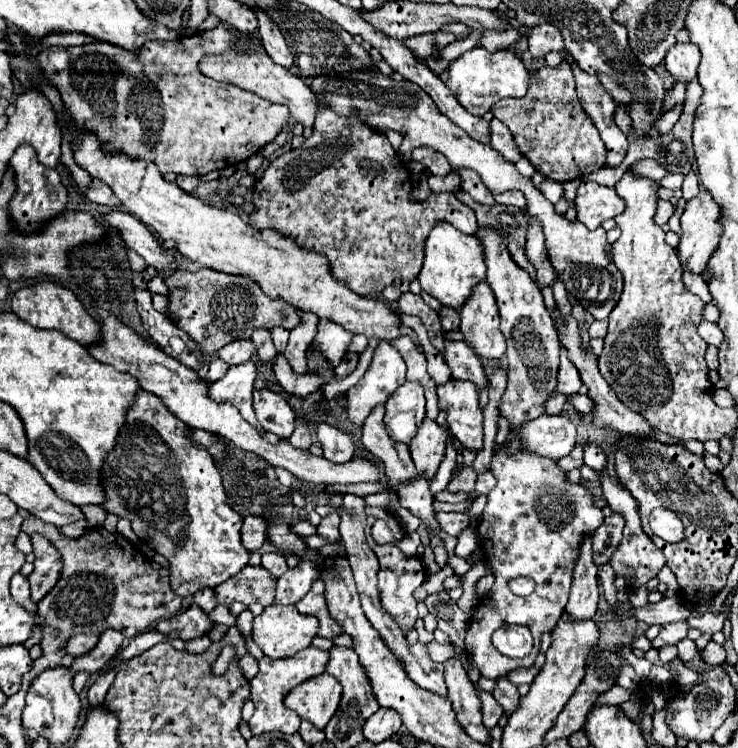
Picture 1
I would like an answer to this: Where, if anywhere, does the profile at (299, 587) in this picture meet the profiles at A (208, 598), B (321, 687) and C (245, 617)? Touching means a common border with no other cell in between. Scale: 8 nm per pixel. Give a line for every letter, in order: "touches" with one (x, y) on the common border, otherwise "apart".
A: apart
B: apart
C: apart

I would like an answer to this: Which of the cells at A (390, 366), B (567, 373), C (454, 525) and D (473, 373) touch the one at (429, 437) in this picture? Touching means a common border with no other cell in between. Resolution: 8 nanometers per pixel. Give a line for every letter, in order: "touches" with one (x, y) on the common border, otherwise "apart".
A: apart
B: apart
C: apart
D: apart

